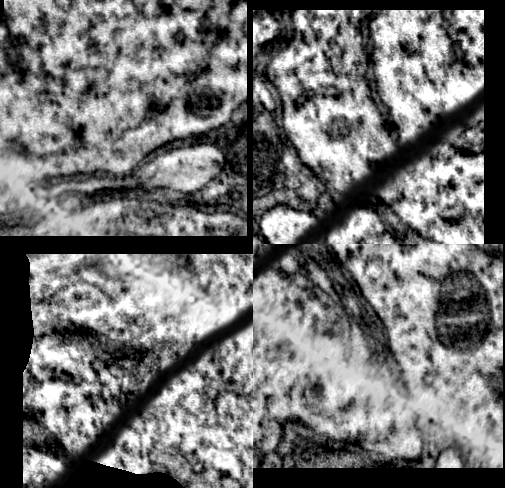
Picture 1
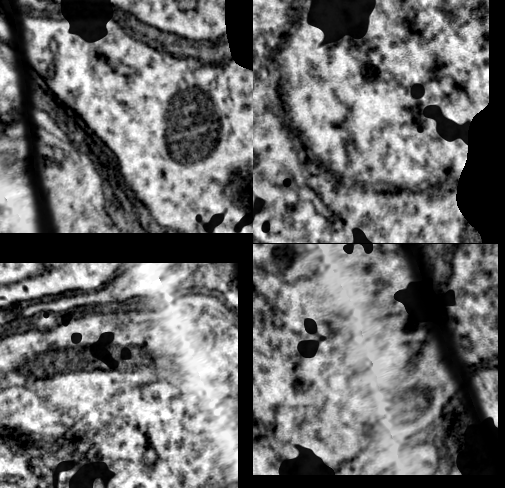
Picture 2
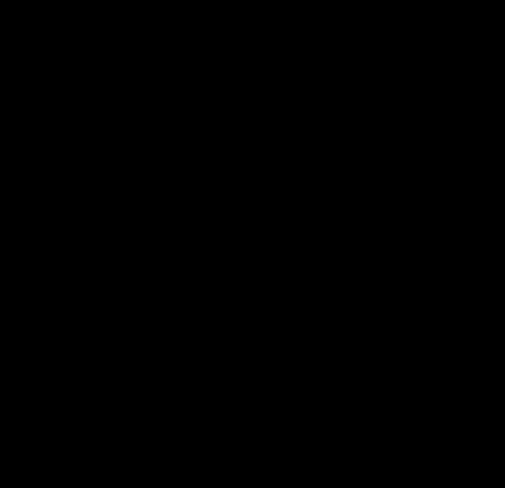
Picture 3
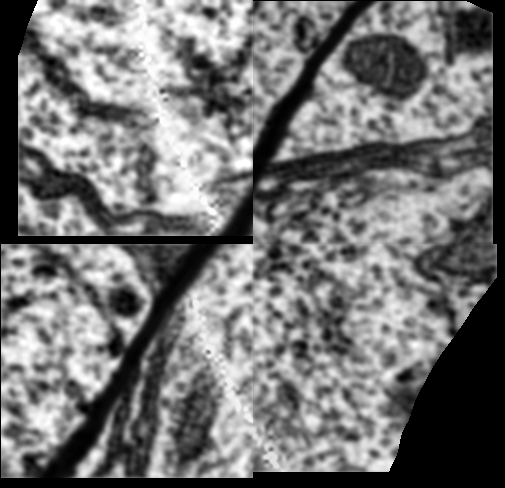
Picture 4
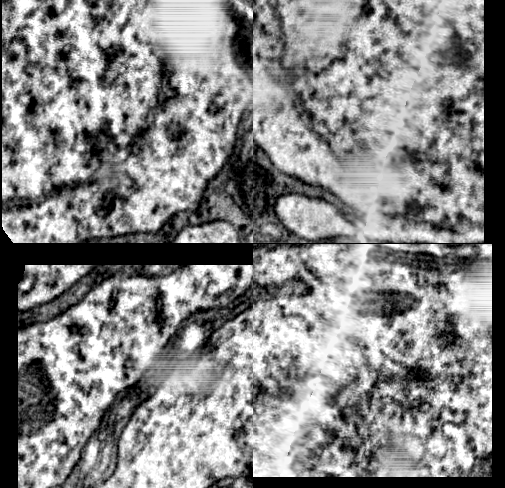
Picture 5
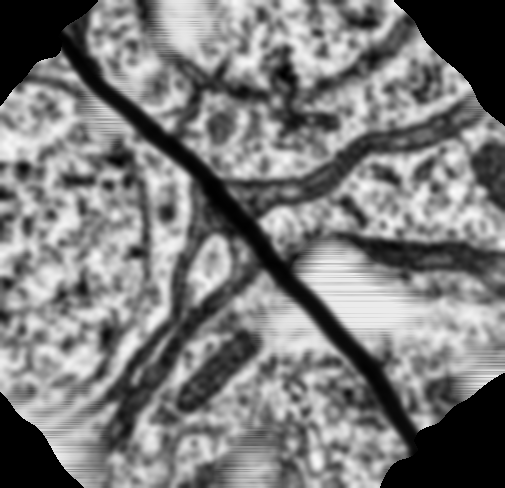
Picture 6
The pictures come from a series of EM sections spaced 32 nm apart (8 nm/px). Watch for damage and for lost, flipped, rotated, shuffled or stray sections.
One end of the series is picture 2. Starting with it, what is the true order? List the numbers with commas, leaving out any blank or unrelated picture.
2, 1, 4, 6, 5

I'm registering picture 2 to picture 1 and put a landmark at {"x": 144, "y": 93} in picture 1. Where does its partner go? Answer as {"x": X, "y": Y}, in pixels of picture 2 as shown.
{"x": 359, "y": 421}

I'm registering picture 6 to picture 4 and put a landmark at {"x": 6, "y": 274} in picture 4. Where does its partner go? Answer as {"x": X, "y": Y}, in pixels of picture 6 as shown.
{"x": 75, "y": 149}

